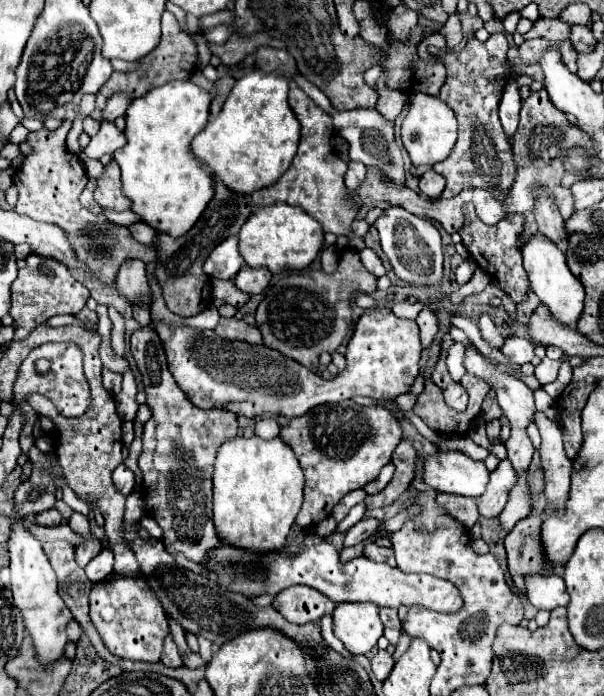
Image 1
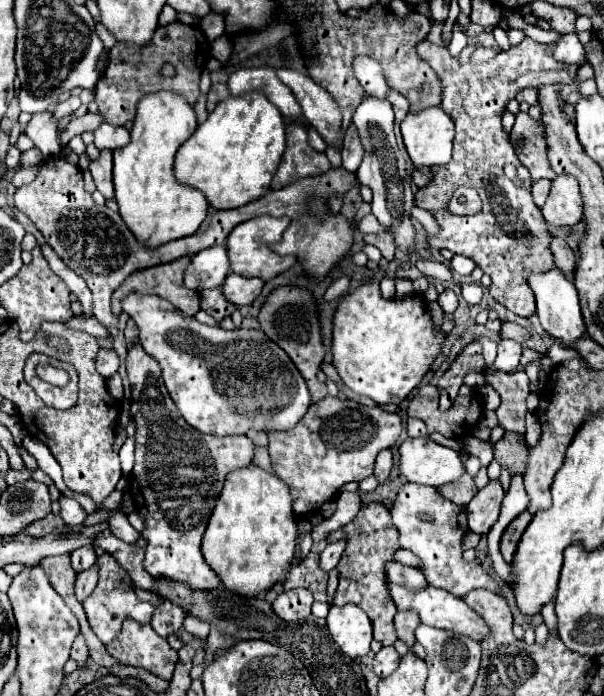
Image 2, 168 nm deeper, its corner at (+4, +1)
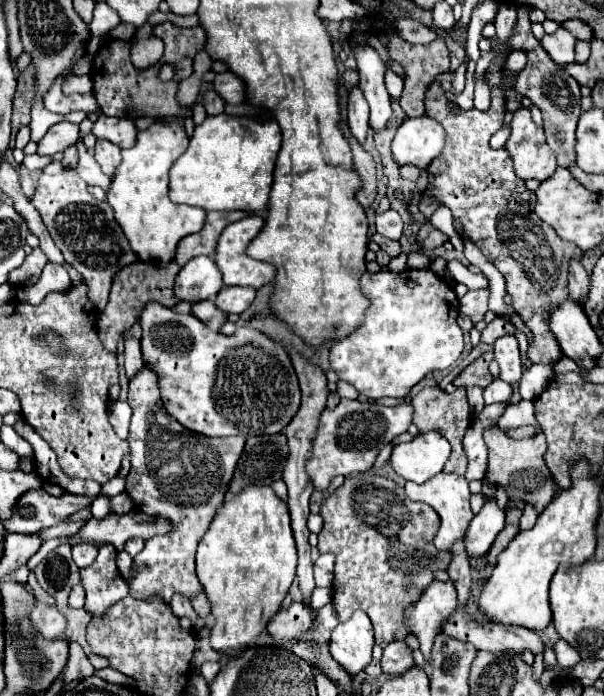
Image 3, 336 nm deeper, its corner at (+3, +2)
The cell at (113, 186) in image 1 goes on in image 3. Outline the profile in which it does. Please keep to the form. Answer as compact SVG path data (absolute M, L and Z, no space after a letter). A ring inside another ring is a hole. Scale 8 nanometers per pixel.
M99 139L95 145L95 159L101 165L103 173L113 177L117 165L121 163L121 149L117 145L113 145L111 141L103 141Z

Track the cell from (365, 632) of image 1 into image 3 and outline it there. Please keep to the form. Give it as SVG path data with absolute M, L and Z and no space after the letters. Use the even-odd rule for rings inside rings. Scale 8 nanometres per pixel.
M355 611L353 617L345 623L339 623L329 641L329 651L333 659L349 671L349 675L357 675L371 663L373 651L373 627L365 611Z

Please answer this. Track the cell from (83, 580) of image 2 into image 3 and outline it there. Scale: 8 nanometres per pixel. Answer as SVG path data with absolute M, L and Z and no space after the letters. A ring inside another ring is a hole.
M77 583L71 589L71 595L69 595L69 607L71 609L81 609L83 605L85 605L85 589L81 587L81 583Z

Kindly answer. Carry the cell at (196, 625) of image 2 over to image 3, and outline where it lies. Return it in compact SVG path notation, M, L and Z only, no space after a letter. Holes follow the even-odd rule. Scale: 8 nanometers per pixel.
M203 592L194 596L191 600L191 604L193 605L194 610L200 617L205 620L209 619L211 615L210 603Z

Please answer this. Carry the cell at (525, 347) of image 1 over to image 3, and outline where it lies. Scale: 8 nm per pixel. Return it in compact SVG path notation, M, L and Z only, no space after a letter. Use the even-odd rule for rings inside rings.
M505 335L495 341L495 361L501 367L503 381L519 383L523 367L521 367L521 357L519 357L519 343L513 335Z

